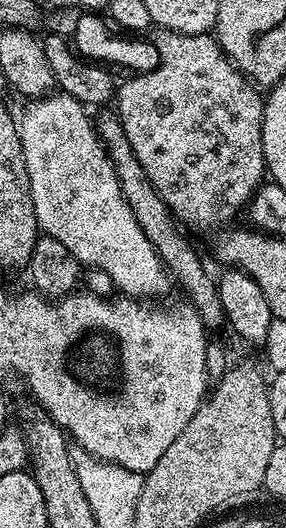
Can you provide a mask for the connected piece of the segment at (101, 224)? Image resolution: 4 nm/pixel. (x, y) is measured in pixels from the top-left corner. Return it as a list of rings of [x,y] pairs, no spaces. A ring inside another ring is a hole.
[[[59,91],[25,105],[18,128],[39,232],[60,240],[81,266],[101,269],[121,294],[140,299],[143,293],[162,292],[170,285],[170,274],[122,195],[116,169],[96,134],[93,118],[88,118],[89,110]]]

